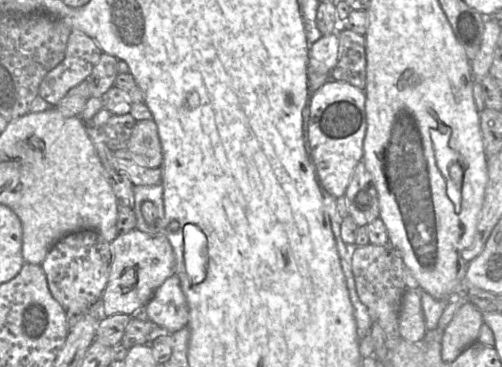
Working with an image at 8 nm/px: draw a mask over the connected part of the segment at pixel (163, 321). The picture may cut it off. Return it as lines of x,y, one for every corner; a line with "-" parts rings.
176,274
167,278
154,292
141,314
170,334
188,325
188,305

